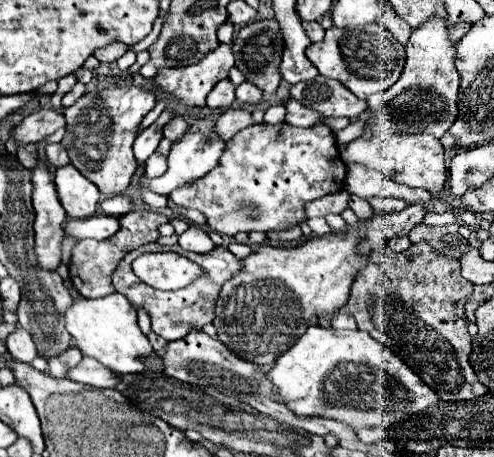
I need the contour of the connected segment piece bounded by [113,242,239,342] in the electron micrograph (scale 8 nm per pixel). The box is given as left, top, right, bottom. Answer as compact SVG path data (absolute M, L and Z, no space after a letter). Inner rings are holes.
M157 242L153 244L145 244L139 246L135 250L131 250L117 266L117 270L113 272L113 288L123 294L135 308L143 308L149 318L151 318L151 328L155 334L159 334L165 340L179 340L183 336L187 336L187 332L191 332L191 328L201 330L203 324L213 322L215 316L215 302L219 296L221 286L235 274L239 272L239 258L235 258L227 248L223 246L215 246L213 252L209 254L193 254L193 252L185 252L179 246L161 246ZM150 252L177 252L181 256L187 256L191 262L195 262L201 268L199 278L195 278L189 286L175 290L175 292L163 292L163 290L153 290L151 286L145 286L145 282L141 282L133 270L131 270L131 262L141 256L141 254Z

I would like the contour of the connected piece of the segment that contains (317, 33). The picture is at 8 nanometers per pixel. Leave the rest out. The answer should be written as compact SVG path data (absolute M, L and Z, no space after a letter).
M307 22L307 24L303 24L303 30L311 42L321 42L325 36L325 30L321 28L319 22Z

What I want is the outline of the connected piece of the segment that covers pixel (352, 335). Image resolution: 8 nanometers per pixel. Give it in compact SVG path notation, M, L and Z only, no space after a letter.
M321 326L307 328L297 344L275 360L267 372L267 378L275 386L277 400L285 404L293 414L333 418L337 422L345 422L351 430L389 428L439 402L439 394L427 388L427 384L403 360L399 360L399 356L391 354L377 340L371 340L367 332L359 330L335 330Z

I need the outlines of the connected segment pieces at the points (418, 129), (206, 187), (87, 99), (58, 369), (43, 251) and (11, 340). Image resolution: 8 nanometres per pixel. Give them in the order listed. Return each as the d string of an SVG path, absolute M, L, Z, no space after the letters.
M431 18L425 26L411 34L407 44L407 62L401 78L381 94L367 98L371 108L369 122L373 124L373 134L387 136L387 120L393 120L395 134L431 134L441 138L457 116L457 92L459 92L459 72L455 72L453 58L455 46L449 42L445 22Z
M255 124L235 134L225 146L225 158L203 176L191 184L191 188L177 188L171 192L171 200L183 208L195 208L205 218L211 230L217 230L221 236L235 236L237 232L253 232L253 230L289 230L293 226L301 226L307 222L305 204L341 192L345 188L347 168L339 158L335 134L325 124L317 124L311 128L297 128L291 124Z
M111 86L99 94L85 94L73 106L65 108L67 134L63 146L71 158L71 164L87 176L103 196L117 196L127 190L137 160L133 156L133 142L139 122L153 110L155 94L137 86Z
M71 346L71 348L67 350L67 354L51 358L48 361L49 368L53 370L53 376L65 378L67 371L77 366L77 364L81 362L81 358L83 358L81 352L79 352L75 346Z
M37 158L37 164L35 168L31 170L31 182L33 182L33 208L35 208L35 254L37 254L37 260L41 264L41 268L45 270L55 270L59 264L61 264L61 240L65 236L63 232L63 224L67 220L67 214L63 212L63 206L59 202L59 196L57 196L57 190L55 190L55 182L49 174L49 168L45 162L41 162Z
M17 328L9 338L7 338L7 344L9 344L9 354L19 360L19 362L31 362L37 352L35 352L35 344L33 344L33 338L29 332L25 332L23 328Z

